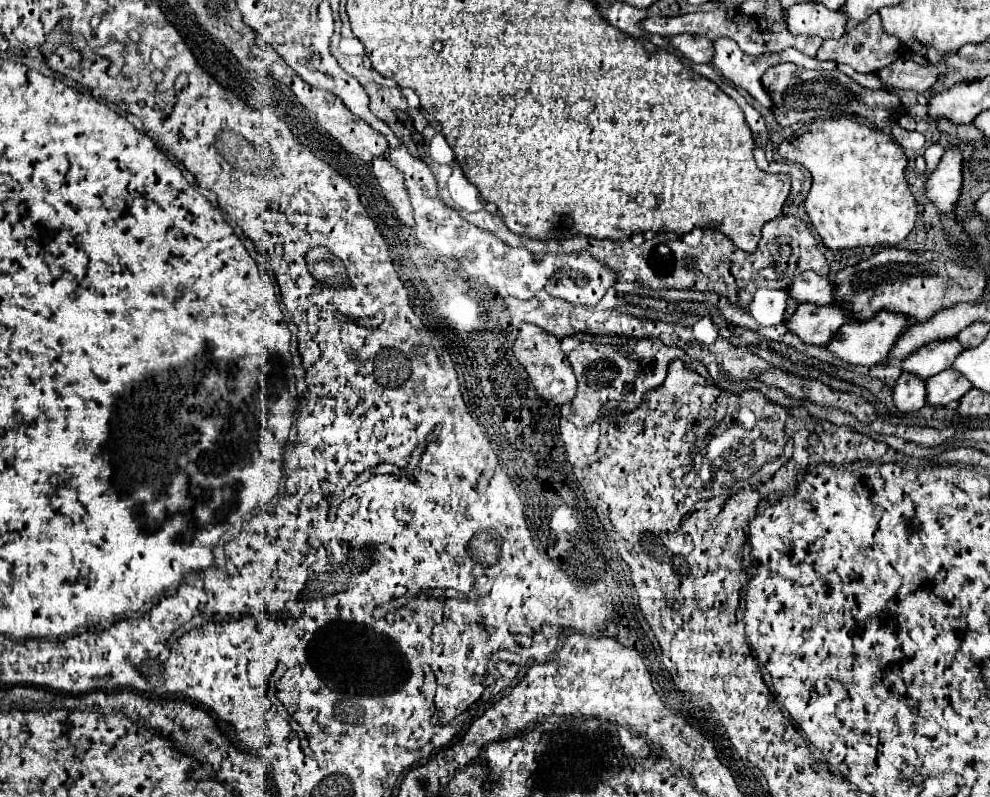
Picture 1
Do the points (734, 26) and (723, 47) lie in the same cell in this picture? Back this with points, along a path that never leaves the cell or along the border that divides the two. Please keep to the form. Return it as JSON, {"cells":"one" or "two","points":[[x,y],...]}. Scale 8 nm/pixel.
{"cells":"two","points":[[713,41],[721,37],[731,38],[738,43],[738,46],[746,54],[752,56],[780,53],[788,48],[795,48],[808,56]]}

